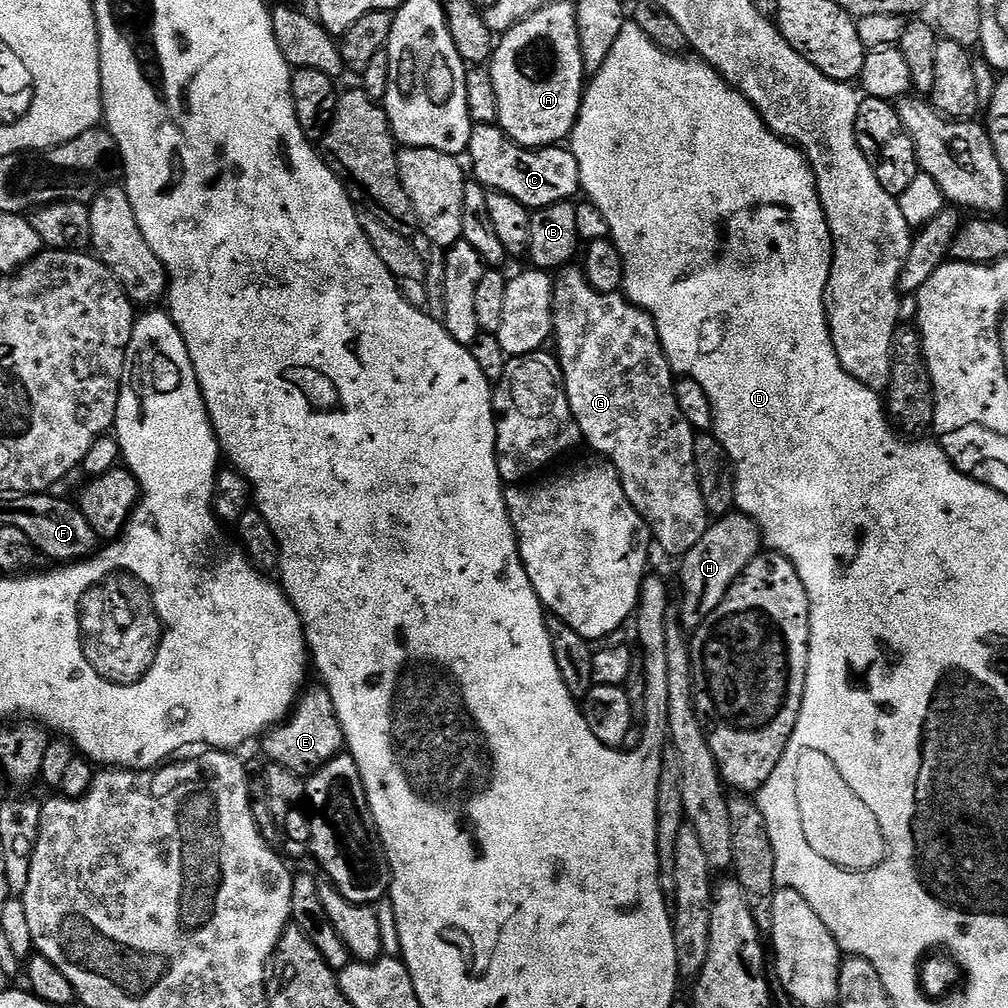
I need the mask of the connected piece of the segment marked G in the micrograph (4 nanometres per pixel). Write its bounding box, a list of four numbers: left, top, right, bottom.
[552,266,710,554]

